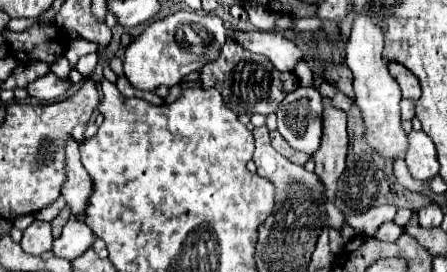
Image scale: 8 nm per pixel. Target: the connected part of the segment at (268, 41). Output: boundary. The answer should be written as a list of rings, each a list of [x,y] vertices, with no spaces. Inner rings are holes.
[[[224,27],[224,37],[232,35],[248,51],[266,55],[272,65],[280,71],[294,71],[296,63],[306,61],[304,51],[280,31],[252,31],[252,33],[230,33]]]

